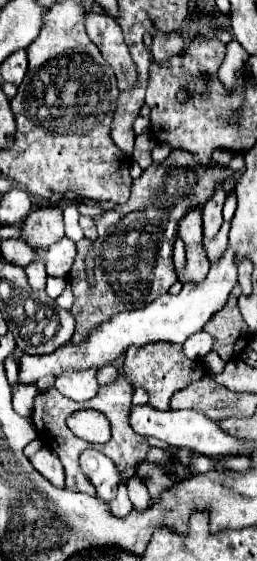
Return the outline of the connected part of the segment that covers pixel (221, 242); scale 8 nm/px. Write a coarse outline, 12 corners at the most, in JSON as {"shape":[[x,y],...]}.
{"shape":[[224,222],[216,238],[204,238],[210,262],[218,260],[228,244],[228,228]]}

